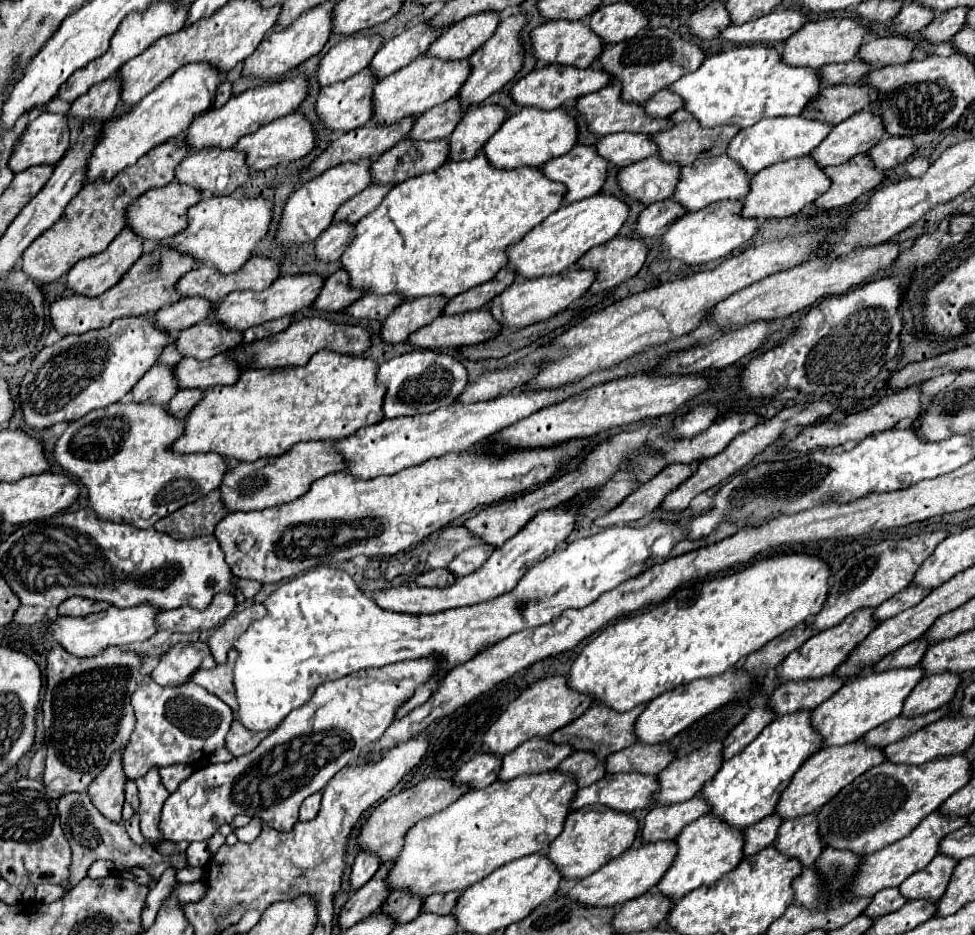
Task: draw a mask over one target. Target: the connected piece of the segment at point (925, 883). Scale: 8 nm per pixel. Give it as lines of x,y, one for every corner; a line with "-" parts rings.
936,854
926,868
914,872
898,886
900,894
904,894
904,898
910,902
914,900
938,902
948,886
948,878
952,876
954,866
956,866
956,860

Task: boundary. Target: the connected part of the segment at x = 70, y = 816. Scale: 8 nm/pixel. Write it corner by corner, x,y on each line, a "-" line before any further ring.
68,792
64,796
58,798
58,812
60,812
60,820
62,820
62,830
70,842
72,848
72,864
70,864
70,876
68,882
70,886
76,886
84,876
88,866
94,860
112,860
116,864
116,868
132,868
132,866
140,866
144,870
148,870
154,878
160,878
162,872
172,866
177,870
187,867
186,855
184,853
173,854
172,856
162,856
158,854
152,846
136,846
128,834
126,828
118,822
110,822
108,818
104,818
96,806
90,800
88,792

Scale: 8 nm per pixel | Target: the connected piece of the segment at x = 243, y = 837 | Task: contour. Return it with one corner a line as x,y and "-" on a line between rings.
252,818
250,824
246,824
242,828
234,828
234,834
236,834
236,838
240,842
246,842
246,844
254,842
258,838
258,834
260,834
260,820
258,818

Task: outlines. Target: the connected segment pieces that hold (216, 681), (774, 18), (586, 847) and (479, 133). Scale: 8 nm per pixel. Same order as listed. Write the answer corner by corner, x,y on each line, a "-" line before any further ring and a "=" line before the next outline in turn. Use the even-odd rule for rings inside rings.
230,650
226,664
216,666
214,670
198,670
192,676
192,682
196,682
198,686
206,688
210,694
218,696
234,712
238,712
238,700
236,700
236,690
234,690
234,682
232,682
236,658
238,658
238,650
=
774,10
758,20
740,26
728,26
718,38
734,44
782,42
802,24
806,24
806,16
800,10
=
588,806
584,810
576,810
566,816
562,834
550,844
546,856
556,862
554,866
566,880
582,880
596,870
600,870
604,864
608,864
612,858
616,858
620,852
626,852
630,844
636,838
638,822
628,814
616,814
612,810
600,810
594,806
=
472,106
466,110
458,126
448,138
448,160
466,160
474,158
492,132
504,122
506,112
500,106

